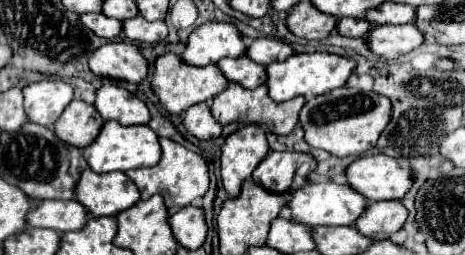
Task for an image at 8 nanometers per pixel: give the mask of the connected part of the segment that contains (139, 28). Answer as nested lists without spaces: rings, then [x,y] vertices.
[[[133,17],[123,23],[123,33],[131,41],[141,43],[159,43],[167,39],[167,23],[165,21],[145,21],[145,17]]]

